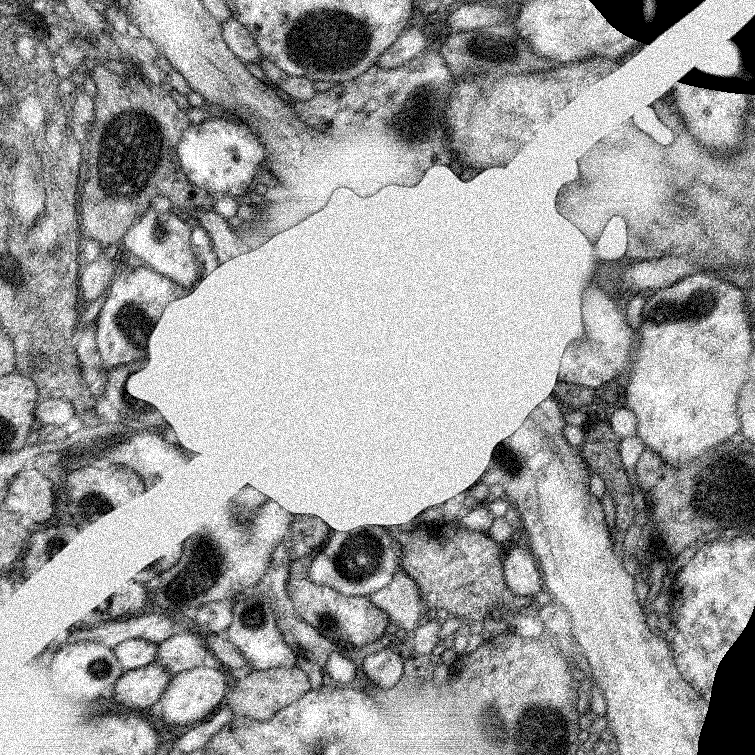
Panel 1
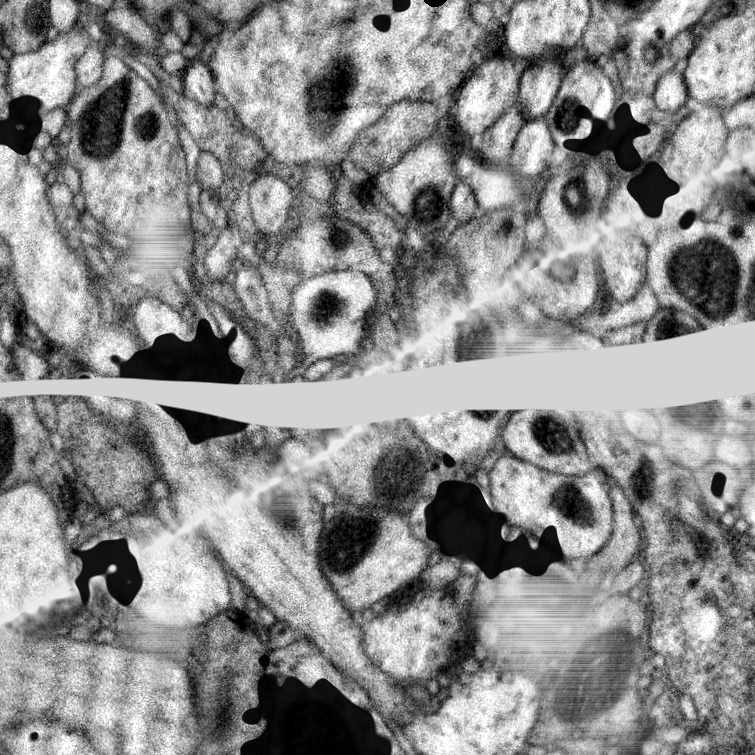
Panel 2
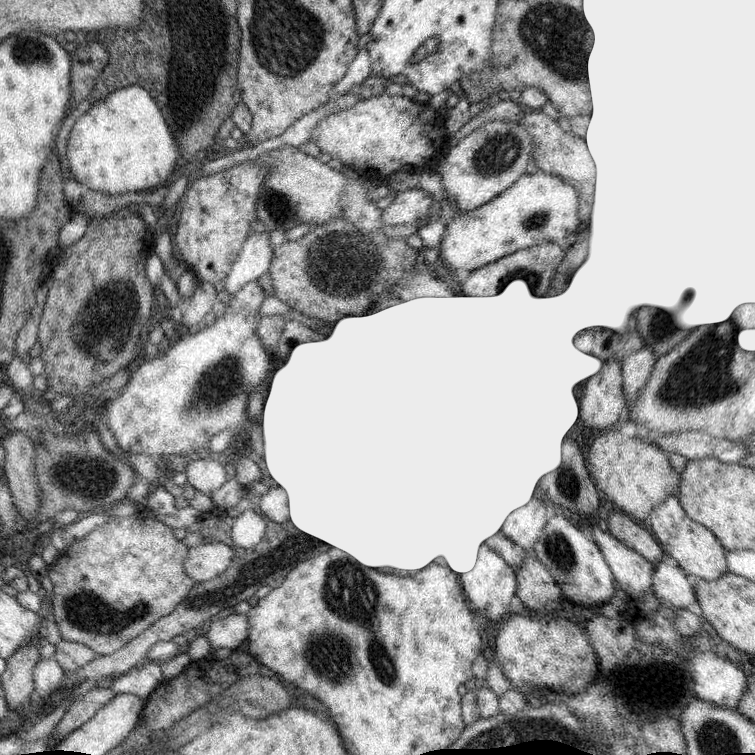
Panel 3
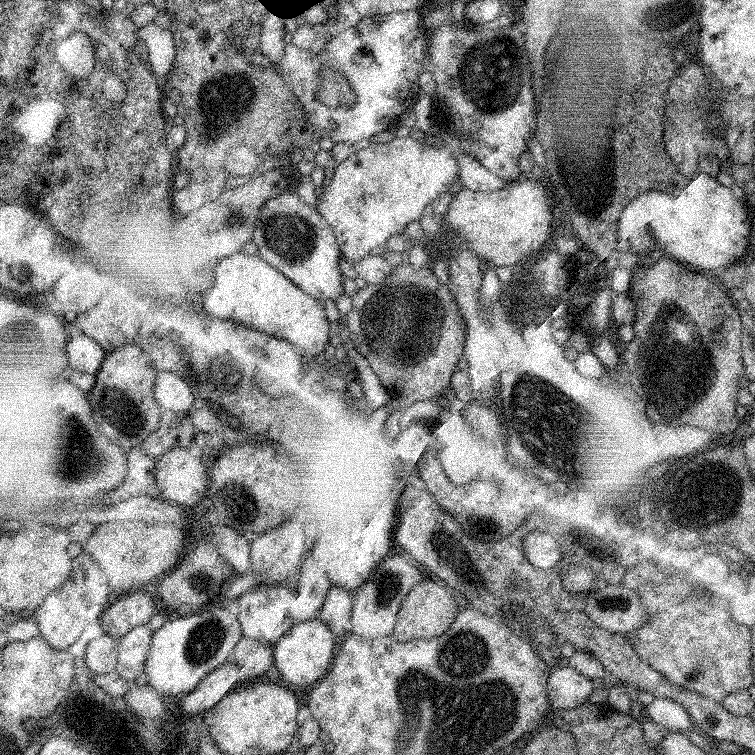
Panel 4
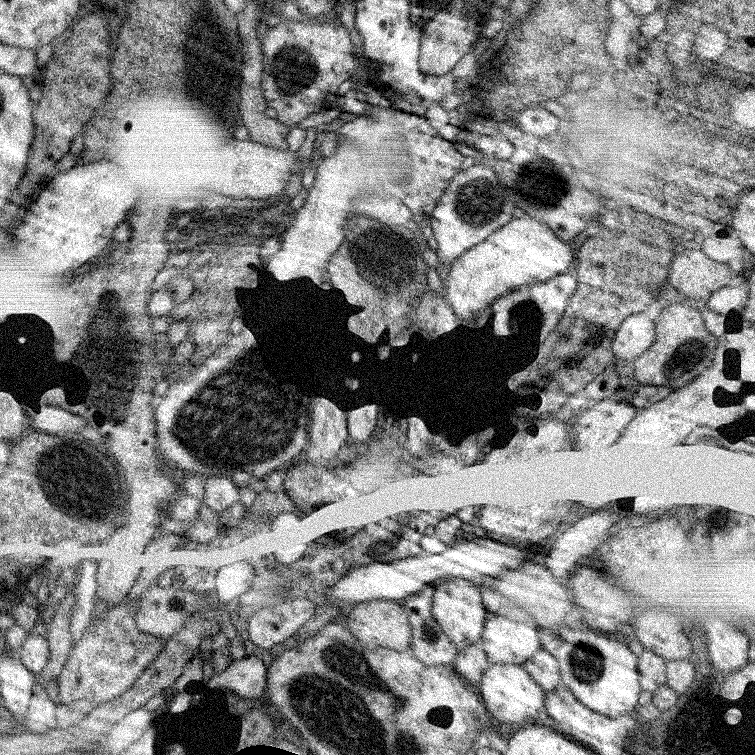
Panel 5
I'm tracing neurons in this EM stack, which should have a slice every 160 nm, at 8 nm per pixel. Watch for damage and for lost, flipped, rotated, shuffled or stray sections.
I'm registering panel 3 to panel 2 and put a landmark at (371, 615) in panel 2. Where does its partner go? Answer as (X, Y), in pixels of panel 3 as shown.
(328, 158)

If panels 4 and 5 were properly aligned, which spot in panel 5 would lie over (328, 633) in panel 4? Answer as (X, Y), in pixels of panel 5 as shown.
(480, 658)

